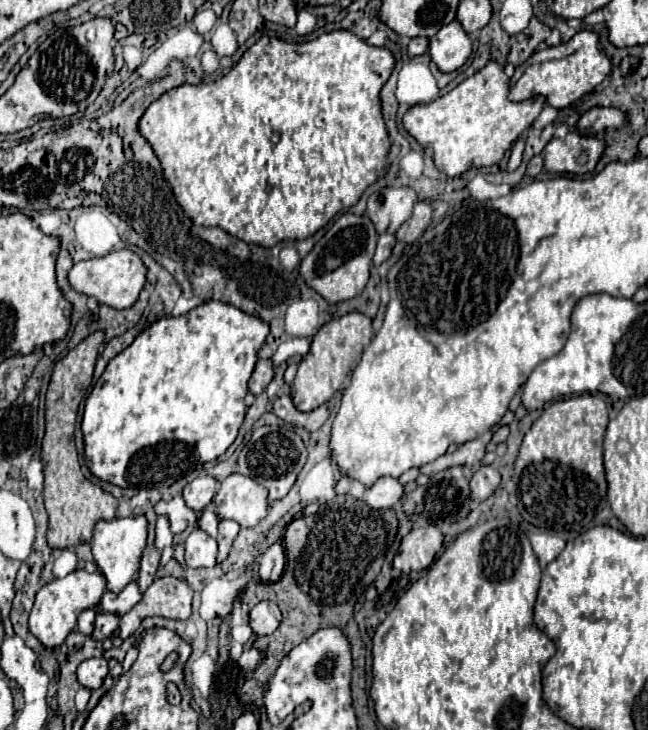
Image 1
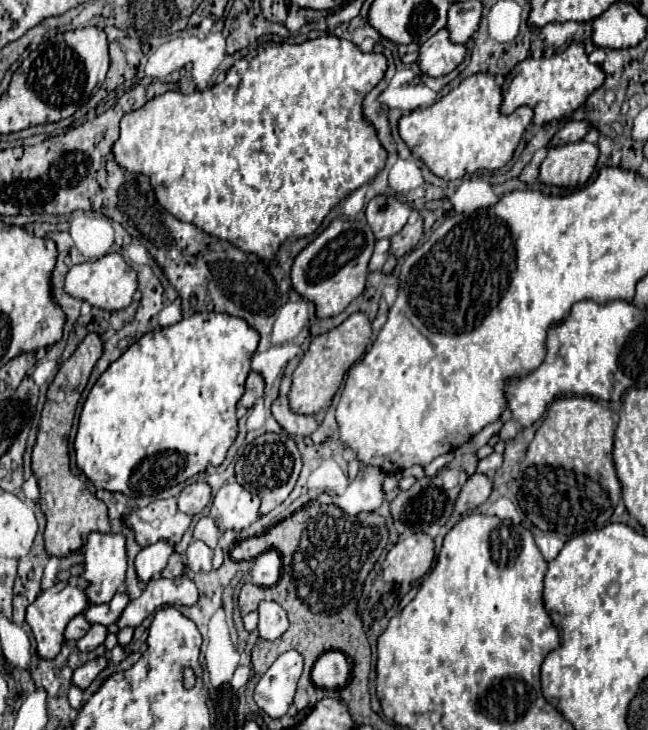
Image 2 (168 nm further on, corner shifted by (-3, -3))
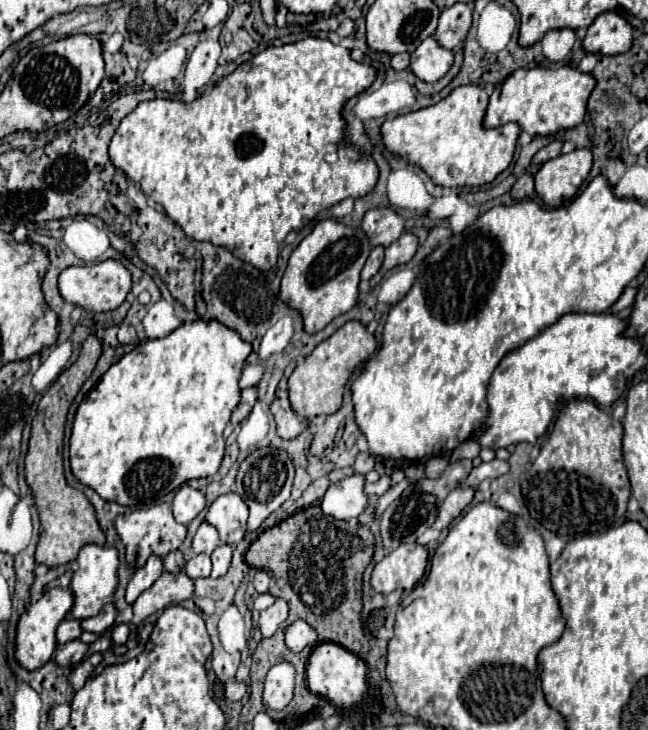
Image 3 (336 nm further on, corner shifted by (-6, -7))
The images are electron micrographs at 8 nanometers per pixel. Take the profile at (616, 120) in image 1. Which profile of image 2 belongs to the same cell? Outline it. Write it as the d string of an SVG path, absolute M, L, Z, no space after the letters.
M568 121L568 123L554 135L554 143L556 143L556 145L566 145L566 143L580 141L588 131L590 131L590 125L588 125L586 121Z

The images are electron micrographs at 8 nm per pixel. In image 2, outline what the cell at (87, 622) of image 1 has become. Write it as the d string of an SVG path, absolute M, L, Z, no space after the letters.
M76 615L70 619L70 623L66 625L66 631L64 631L64 637L66 639L80 639L86 631L90 629L90 623L84 619L84 615Z

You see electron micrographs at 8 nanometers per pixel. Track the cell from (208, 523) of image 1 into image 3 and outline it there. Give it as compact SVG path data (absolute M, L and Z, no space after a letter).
M201 523L201 527L197 529L195 537L193 537L193 551L195 553L213 553L217 547L221 545L219 533L213 525L209 523Z

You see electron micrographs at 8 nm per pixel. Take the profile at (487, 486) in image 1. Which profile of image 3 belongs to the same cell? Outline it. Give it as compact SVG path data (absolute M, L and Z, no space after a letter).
M457 487L455 491L451 491L451 495L445 499L441 511L439 511L439 519L433 523L435 529L445 529L449 527L463 511L465 507L473 501L475 489L471 487Z

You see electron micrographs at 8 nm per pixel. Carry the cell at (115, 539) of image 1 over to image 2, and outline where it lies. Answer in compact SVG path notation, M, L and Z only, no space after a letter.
M90 533L84 547L84 579L88 581L90 587L86 587L86 597L90 603L100 605L108 603L116 591L122 589L124 579L126 579L126 539L122 535L112 535L112 533Z

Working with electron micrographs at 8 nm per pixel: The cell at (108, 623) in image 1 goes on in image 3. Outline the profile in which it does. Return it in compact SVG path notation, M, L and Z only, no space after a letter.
M75 639L75 641L67 643L63 649L55 651L55 661L57 661L61 667L79 665L79 663L85 659L87 649L89 649L89 645L87 645L87 643L83 643L81 639Z

